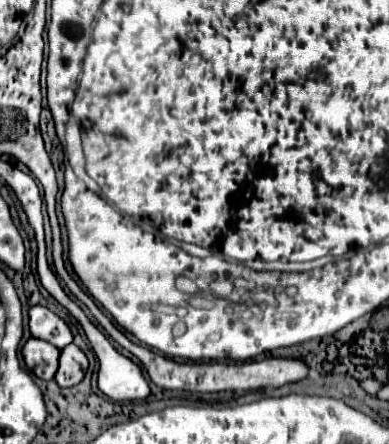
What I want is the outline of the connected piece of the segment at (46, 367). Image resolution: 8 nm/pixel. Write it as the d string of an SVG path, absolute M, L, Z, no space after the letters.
M30 339L24 349L22 349L24 361L28 365L28 369L40 377L40 379L52 379L58 371L58 357L60 351L56 347L52 347L46 341L40 339Z

